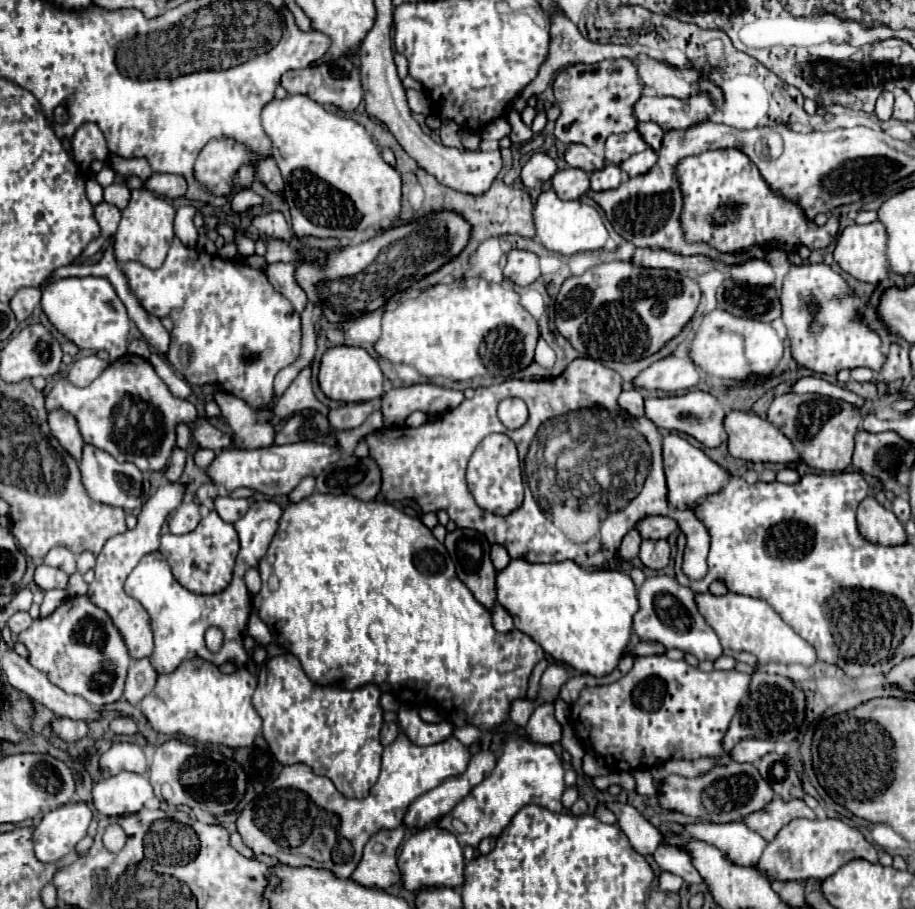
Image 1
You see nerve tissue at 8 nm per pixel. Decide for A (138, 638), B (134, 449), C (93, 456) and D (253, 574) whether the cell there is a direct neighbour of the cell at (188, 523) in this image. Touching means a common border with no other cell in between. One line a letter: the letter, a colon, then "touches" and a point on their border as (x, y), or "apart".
A: touches (174, 510)
B: apart
C: apart
D: apart

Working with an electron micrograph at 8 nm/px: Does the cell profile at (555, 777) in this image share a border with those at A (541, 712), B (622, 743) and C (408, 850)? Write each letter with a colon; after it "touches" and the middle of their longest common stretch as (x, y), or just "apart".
A: touches (536, 742)
B: apart
C: touches (452, 833)

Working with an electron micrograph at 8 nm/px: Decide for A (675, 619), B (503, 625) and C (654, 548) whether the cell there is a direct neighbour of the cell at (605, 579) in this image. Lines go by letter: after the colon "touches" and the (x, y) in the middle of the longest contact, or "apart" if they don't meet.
A: touches (635, 611)
B: touches (507, 612)
C: apart

